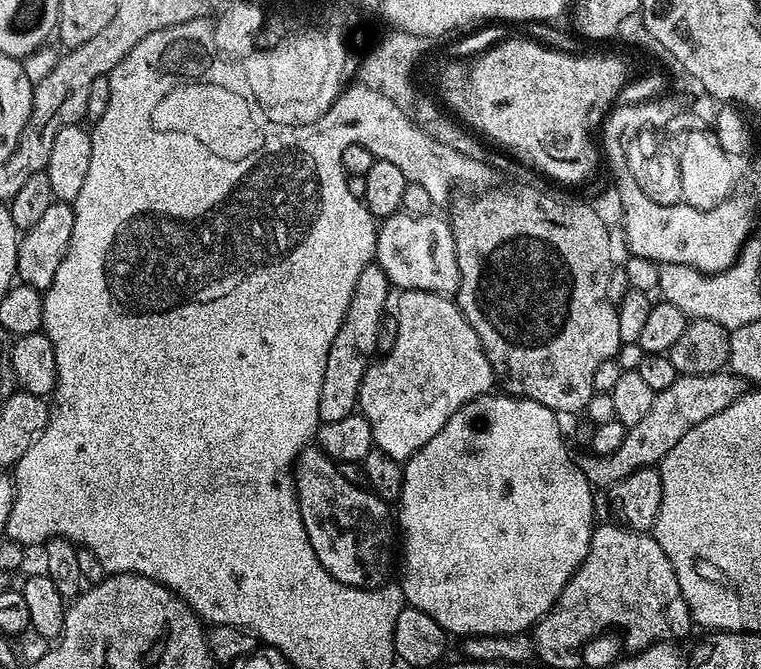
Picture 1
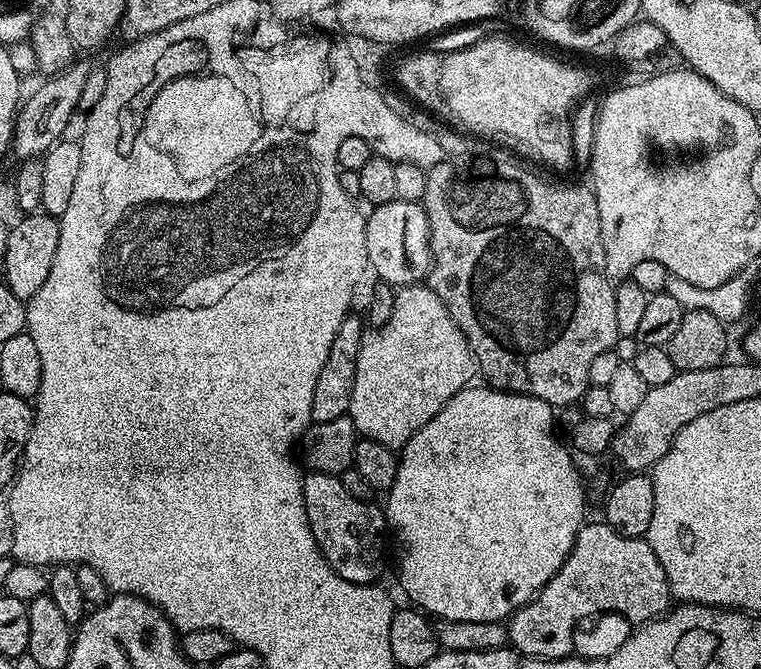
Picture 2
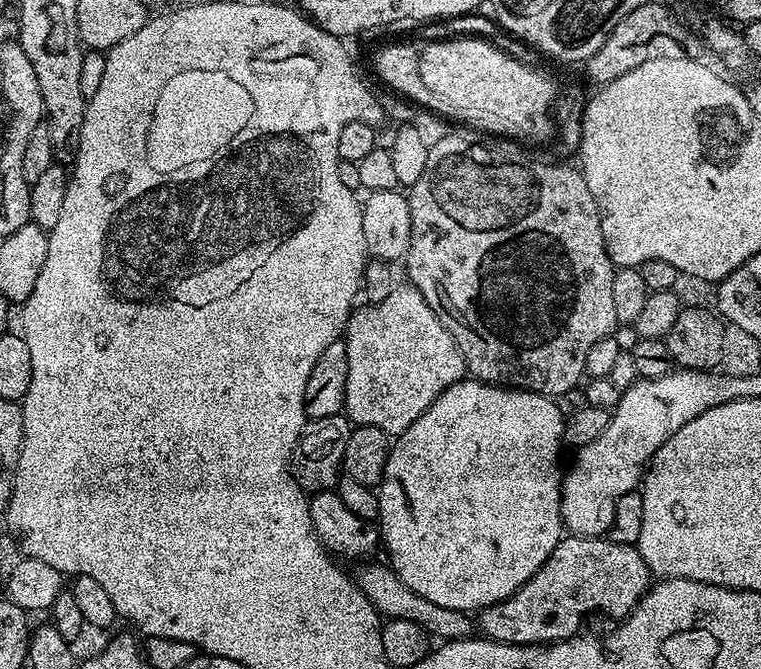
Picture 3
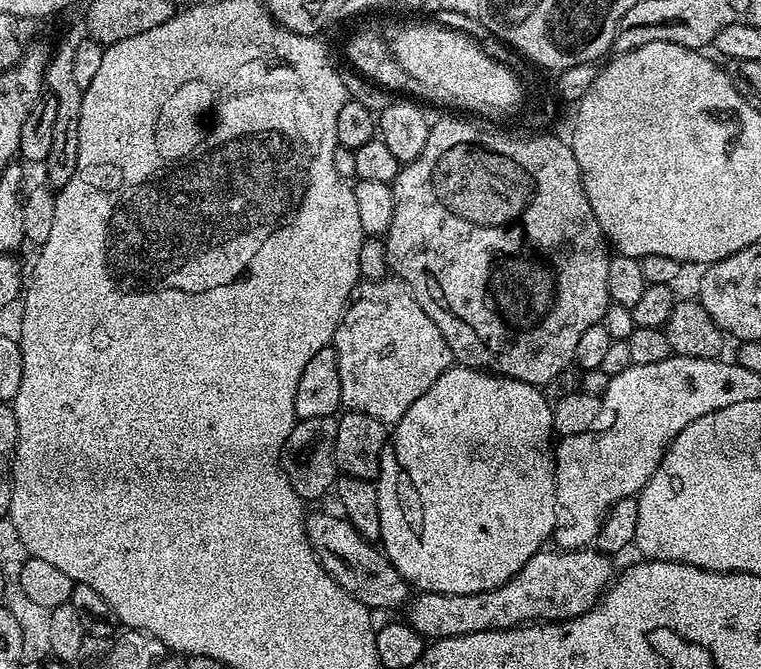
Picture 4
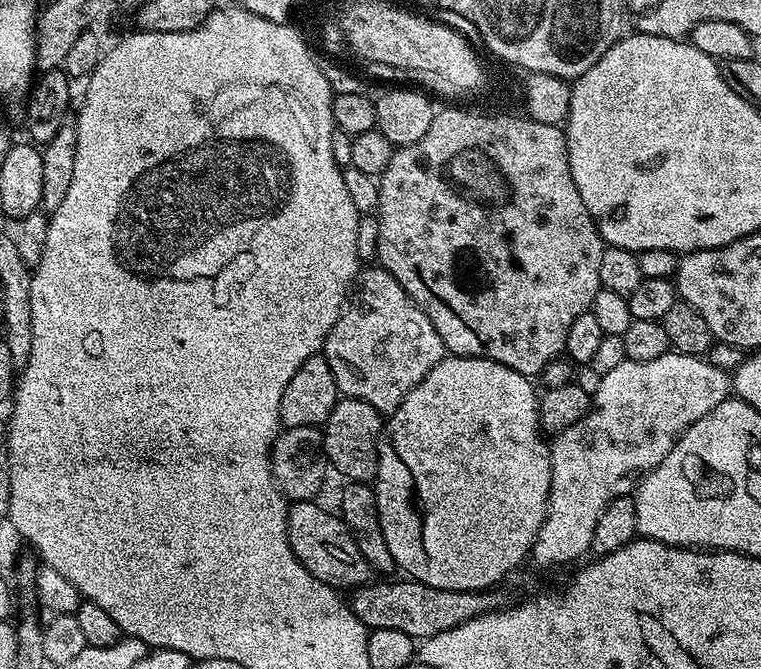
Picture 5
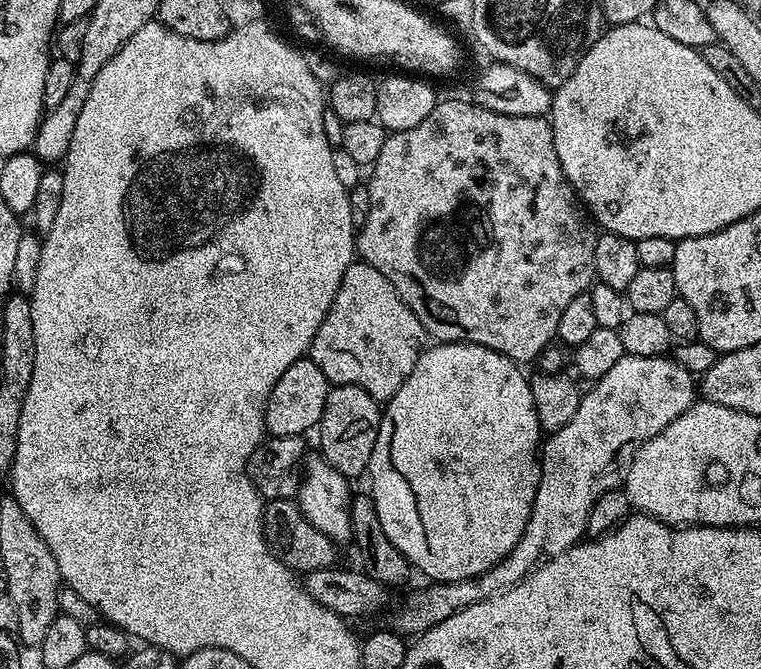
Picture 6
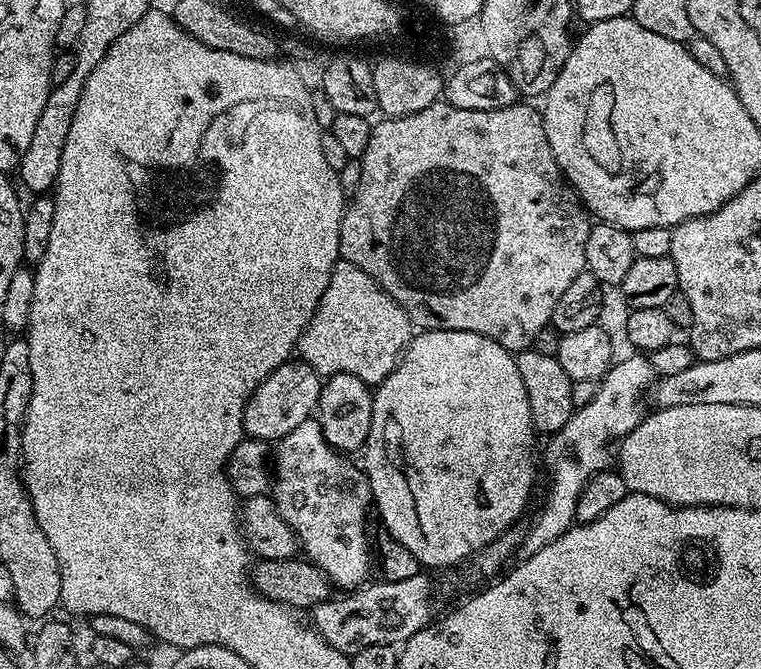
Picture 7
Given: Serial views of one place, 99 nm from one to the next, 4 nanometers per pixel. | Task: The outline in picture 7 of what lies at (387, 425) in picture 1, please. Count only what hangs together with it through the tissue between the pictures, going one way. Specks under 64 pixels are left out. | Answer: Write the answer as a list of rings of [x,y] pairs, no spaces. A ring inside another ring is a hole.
[[[339,259],[336,267],[332,270],[332,277],[310,318],[310,322],[304,327],[304,332],[300,335],[298,345],[298,356],[303,363],[307,364],[313,372],[321,377],[327,378],[334,374],[354,374],[364,384],[369,386],[379,386],[384,379],[394,371],[399,364],[401,356],[404,354],[406,345],[414,335],[414,325],[412,319],[358,266],[350,262]]]

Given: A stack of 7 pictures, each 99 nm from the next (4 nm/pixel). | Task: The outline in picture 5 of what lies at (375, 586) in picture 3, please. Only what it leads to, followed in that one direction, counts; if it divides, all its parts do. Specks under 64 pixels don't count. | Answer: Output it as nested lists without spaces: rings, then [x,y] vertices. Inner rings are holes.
[[[298,500],[288,506],[288,541],[290,550],[322,582],[337,590],[361,588],[369,583],[370,569],[362,550],[358,550],[350,530],[335,511],[327,512],[316,500]]]

